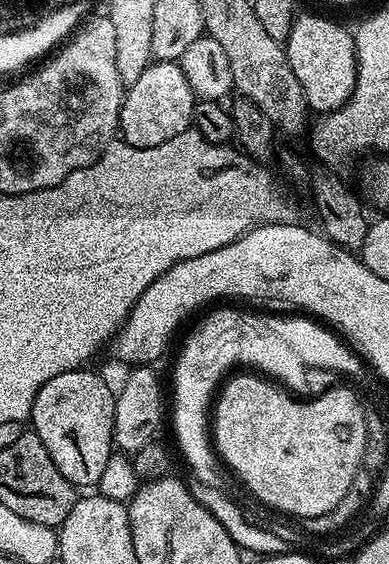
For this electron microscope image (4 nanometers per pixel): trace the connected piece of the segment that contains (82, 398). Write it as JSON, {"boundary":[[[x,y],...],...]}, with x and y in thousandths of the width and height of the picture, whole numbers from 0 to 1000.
{"boundary":[[[208,651],[172,654],[159,665],[139,665],[93,697],[82,716],[77,741],[80,766],[108,778],[118,800],[129,800],[129,814],[139,814],[139,828],[170,842],[183,860],[213,863],[213,860],[254,862],[262,849],[262,833],[285,814],[293,801],[293,736],[298,734],[298,697],[247,661],[234,661],[234,652]]]}

